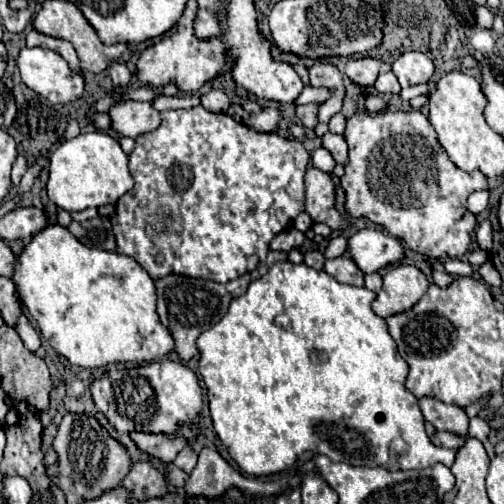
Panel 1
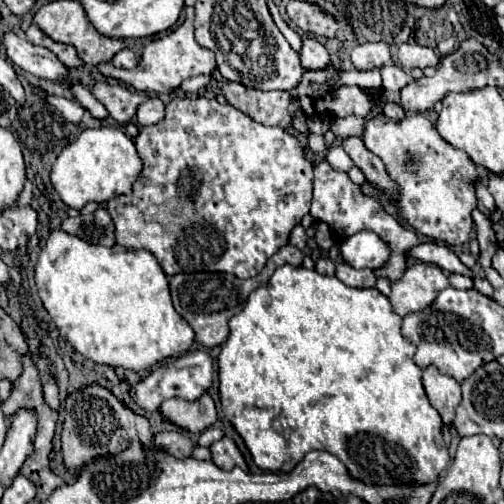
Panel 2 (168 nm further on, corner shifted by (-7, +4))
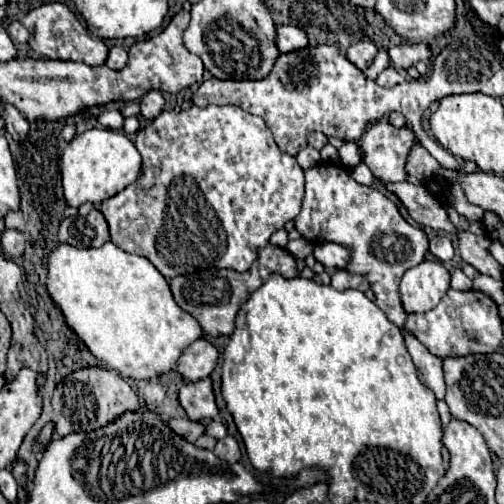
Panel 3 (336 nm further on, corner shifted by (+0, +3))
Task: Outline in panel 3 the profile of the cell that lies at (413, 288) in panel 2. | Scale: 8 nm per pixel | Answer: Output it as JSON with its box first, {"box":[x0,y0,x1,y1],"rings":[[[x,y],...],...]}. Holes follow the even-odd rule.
{"box":[400,259,450,313],"rings":[[[436,259],[408,269],[400,281],[400,299],[406,313],[426,313],[450,289],[450,271]]]}

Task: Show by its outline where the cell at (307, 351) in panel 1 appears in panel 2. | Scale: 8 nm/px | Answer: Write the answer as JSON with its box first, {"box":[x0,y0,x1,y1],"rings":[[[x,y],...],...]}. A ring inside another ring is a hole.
{"box":[219,264,451,486],"rings":[[[289,264],[279,266],[271,280],[253,290],[249,294],[249,300],[245,308],[229,320],[231,334],[227,342],[221,346],[219,354],[219,396],[221,396],[221,406],[227,416],[227,420],[237,428],[241,438],[245,440],[255,464],[261,470],[267,472],[291,472],[297,462],[303,460],[303,456],[309,450],[325,450],[333,456],[337,456],[349,470],[351,478],[361,480],[365,484],[379,484],[379,486],[391,486],[391,484],[429,484],[435,482],[435,478],[447,470],[451,458],[447,452],[447,446],[443,442],[443,422],[437,410],[429,404],[429,398],[423,390],[421,384],[421,374],[423,370],[415,364],[413,354],[415,354],[415,344],[409,342],[401,334],[401,318],[393,312],[391,302],[387,296],[383,296],[377,288],[349,288],[345,286],[339,278],[323,276],[315,270],[307,270],[303,266],[291,268]]]}

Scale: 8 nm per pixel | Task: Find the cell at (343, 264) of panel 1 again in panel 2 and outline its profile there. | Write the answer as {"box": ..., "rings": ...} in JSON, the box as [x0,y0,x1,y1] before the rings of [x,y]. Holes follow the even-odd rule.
{"box":[335,262,377,288],"rings":[[[341,262],[341,264],[337,266],[335,276],[337,276],[343,284],[347,284],[347,286],[351,286],[351,288],[375,288],[375,282],[377,282],[375,274],[373,274],[369,268],[355,270],[355,268],[351,268],[351,266],[345,264],[345,262]]]}

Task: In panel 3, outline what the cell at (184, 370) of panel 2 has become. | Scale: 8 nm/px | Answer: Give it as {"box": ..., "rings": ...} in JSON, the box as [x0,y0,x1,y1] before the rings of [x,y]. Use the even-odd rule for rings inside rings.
{"box":[176,339,218,383],"rings":[[[198,339],[192,345],[188,345],[188,349],[180,355],[176,373],[178,379],[184,383],[200,381],[214,371],[216,363],[218,363],[218,349],[206,339]]]}

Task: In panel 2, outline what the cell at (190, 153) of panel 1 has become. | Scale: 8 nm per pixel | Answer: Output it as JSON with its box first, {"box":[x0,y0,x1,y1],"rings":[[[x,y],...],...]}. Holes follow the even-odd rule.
{"box":[107,98,313,278],"rings":[[[173,98],[167,104],[167,112],[165,118],[159,124],[153,126],[145,126],[141,128],[139,136],[135,138],[135,146],[137,152],[145,164],[139,180],[133,186],[133,192],[129,196],[115,196],[107,202],[107,210],[115,222],[115,238],[119,246],[131,248],[131,250],[147,250],[151,252],[163,272],[167,276],[175,276],[181,272],[231,272],[237,278],[253,278],[257,276],[265,262],[281,248],[287,244],[289,232],[293,230],[293,226],[297,226],[301,222],[301,218],[309,212],[309,204],[311,204],[311,192],[313,192],[313,164],[311,160],[307,160],[303,146],[299,144],[299,140],[279,128],[279,126],[263,126],[255,120],[251,120],[247,114],[231,108],[229,104],[219,104],[217,100],[207,100],[207,98]]]}

